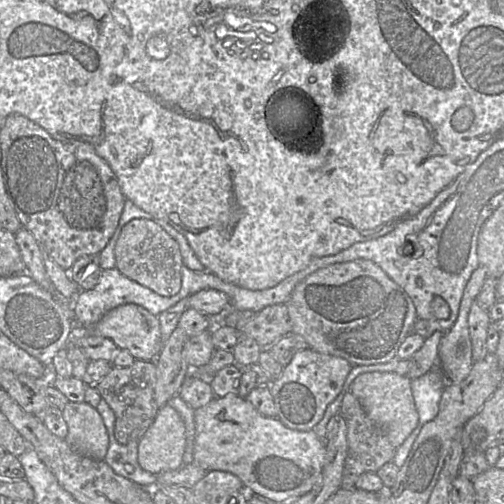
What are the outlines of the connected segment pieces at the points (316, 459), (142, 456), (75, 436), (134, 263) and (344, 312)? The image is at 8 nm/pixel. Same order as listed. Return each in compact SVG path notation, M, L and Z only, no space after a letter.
M229 394L225 397L214 397L205 406L194 410L194 421L195 440L192 463L206 471L220 470L236 475L242 481L244 486L252 489L257 496L262 496L278 503L289 502L290 500L296 499L309 492L319 479L326 455L326 446L325 443L318 438L315 432L313 430L299 431L288 428L277 417L267 417L258 412L251 403L245 400L245 398L235 394Z
M166 404L139 441L138 463L154 475L177 470L183 465L185 447L185 424L179 413Z
M68 402L62 409L68 426L65 438L77 453L94 460L103 461L107 454L109 437L97 409L86 402Z
M137 218L126 223L119 234L114 252L116 268L124 276L161 296L171 297L179 292L183 266L179 245L154 221Z
M370 260L336 263L321 268L299 282L285 303L291 333L301 336L310 349L347 360L352 366L373 365L397 358L397 351L418 318L407 293Z

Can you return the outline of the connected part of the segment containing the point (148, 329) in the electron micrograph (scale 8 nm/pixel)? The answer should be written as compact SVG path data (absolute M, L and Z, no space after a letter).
M126 303L108 311L92 326L90 333L111 339L118 349L127 350L135 360L141 361L155 361L164 345L157 316L133 303Z

